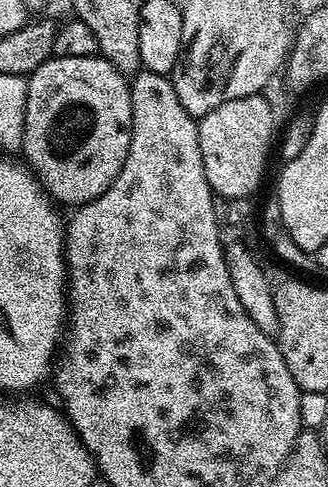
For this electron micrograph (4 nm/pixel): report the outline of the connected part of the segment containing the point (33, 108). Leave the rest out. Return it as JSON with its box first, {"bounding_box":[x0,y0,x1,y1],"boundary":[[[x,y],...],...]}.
{"bounding_box":[22,54,132,205],"boundary":[[[95,54],[90,57],[62,57],[61,59],[50,57],[34,74],[27,76],[27,81],[28,96],[24,110],[24,141],[22,144],[23,162],[27,164],[32,174],[39,179],[44,190],[57,204],[83,205],[94,201],[102,193],[106,193],[106,189],[110,189],[110,185],[116,180],[118,173],[122,173],[122,165],[126,161],[126,153],[130,149],[130,141],[132,140],[132,92],[129,80],[110,61],[101,58],[99,54]]]}

